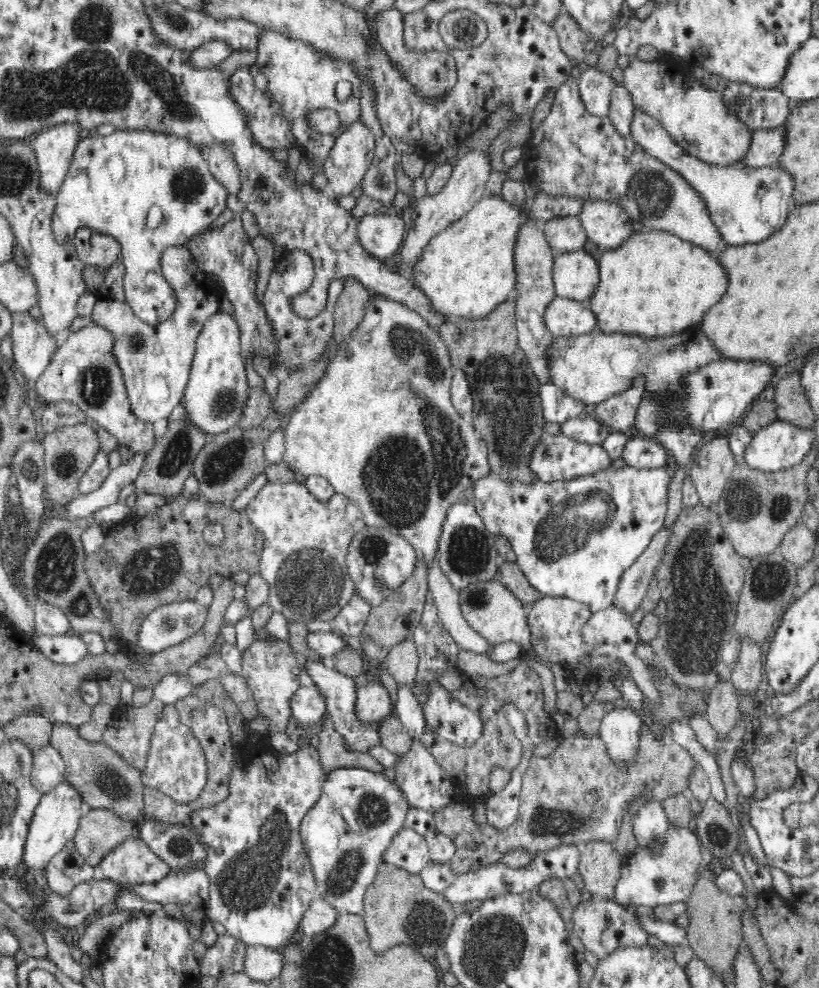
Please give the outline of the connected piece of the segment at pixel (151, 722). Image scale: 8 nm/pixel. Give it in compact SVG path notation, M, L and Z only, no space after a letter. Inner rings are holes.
M154 698L144 707L126 705L122 708L122 715L116 714L116 718L112 718L105 728L103 744L143 773L154 738L153 731L162 718L165 706Z

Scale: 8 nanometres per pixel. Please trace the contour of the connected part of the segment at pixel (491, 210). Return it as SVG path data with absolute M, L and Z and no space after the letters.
M486 194L472 206L466 215L453 222L449 228L433 239L418 268L420 272L411 280L422 285L422 289L426 291L426 295L432 300L434 307L443 314L456 318L481 319L486 317L507 301L508 296L516 289L516 284L518 284L516 251L525 227L530 224L541 227L541 223L536 217L530 202L515 204L504 200L502 195Z

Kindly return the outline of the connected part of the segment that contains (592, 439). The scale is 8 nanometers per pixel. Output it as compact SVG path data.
M591 412L567 420L561 424L561 427L562 434L588 444L602 445L605 438L613 431Z

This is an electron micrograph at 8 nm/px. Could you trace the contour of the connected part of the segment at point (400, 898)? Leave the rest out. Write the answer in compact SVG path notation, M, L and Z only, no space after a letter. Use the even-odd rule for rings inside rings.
M390 864L378 866L374 880L366 890L362 915L374 950L382 953L393 946L406 945L432 960L438 946L450 934L455 919L454 906L446 894L428 888L419 873Z

